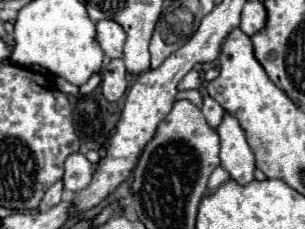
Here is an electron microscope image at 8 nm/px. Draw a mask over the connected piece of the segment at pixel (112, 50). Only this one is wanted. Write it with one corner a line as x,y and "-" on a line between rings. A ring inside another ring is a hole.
99,21
97,25
97,41
107,57
121,59
125,45
125,31
115,21

